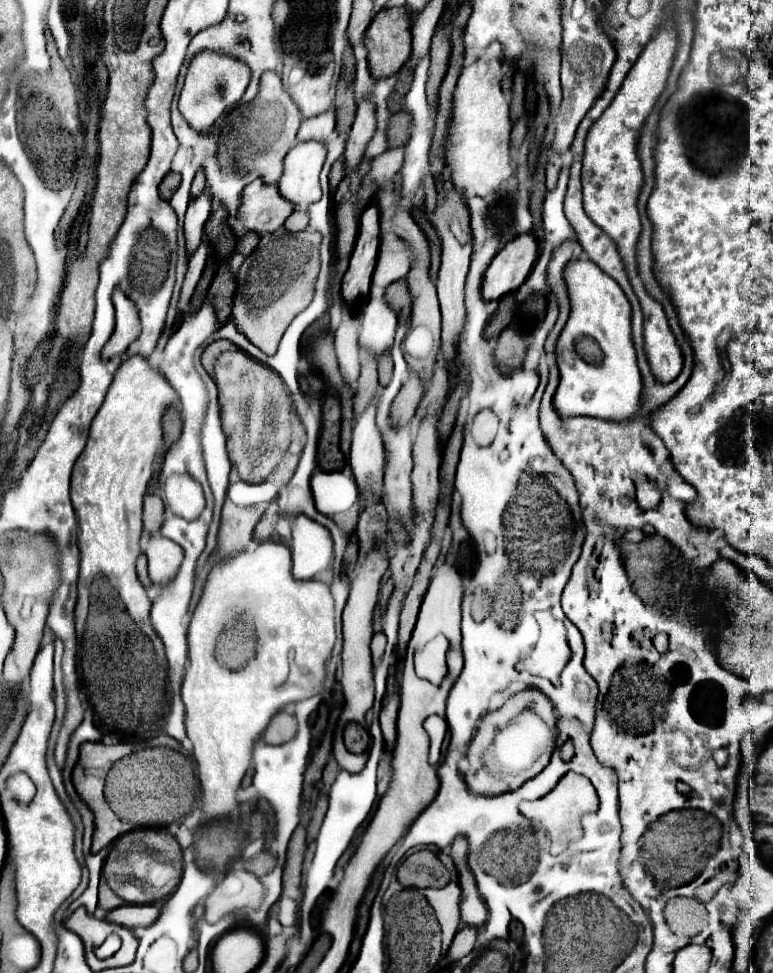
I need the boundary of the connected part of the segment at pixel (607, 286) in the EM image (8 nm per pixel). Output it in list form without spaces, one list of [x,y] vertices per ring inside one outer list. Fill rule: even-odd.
[[[573,259],[569,265],[565,265],[563,279],[567,283],[567,293],[569,293],[569,319],[557,339],[557,365],[559,365],[559,387],[553,397],[553,407],[559,419],[569,419],[569,417],[579,417],[579,415],[589,415],[589,417],[601,417],[601,419],[613,419],[613,421],[627,421],[629,417],[635,415],[641,403],[641,375],[637,367],[637,357],[631,341],[631,305],[621,291],[621,287],[605,275],[595,263],[589,259]],[[581,335],[593,337],[601,349],[603,349],[603,361],[599,365],[585,363],[575,351],[573,351],[573,341]]]

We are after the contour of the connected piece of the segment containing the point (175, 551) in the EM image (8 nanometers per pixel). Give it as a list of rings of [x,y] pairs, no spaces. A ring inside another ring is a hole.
[[[153,535],[149,539],[145,555],[149,559],[149,577],[151,577],[153,585],[161,585],[161,583],[167,583],[169,579],[173,579],[181,565],[181,559],[183,559],[181,547],[173,541],[165,539],[163,535]]]

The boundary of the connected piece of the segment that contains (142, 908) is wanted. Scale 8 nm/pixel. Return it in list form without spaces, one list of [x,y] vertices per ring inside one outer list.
[[[159,903],[157,905],[121,905],[113,911],[109,911],[105,915],[107,921],[123,925],[127,929],[135,929],[135,927],[147,927],[149,923],[153,923],[153,919],[157,919],[159,915]]]

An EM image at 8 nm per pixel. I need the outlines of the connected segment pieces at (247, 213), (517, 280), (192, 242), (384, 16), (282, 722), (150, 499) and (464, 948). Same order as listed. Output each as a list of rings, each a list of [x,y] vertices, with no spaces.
[[[255,179],[241,193],[237,221],[245,231],[263,235],[281,229],[291,213],[293,205],[281,199],[277,185],[263,185],[261,179]]]
[[[519,235],[509,241],[491,261],[483,275],[481,297],[485,301],[497,301],[507,293],[513,293],[525,281],[529,269],[537,259],[535,235]]]
[[[203,191],[197,199],[189,201],[189,209],[185,215],[183,231],[185,231],[185,243],[187,243],[187,257],[191,257],[197,247],[203,241],[203,225],[211,215],[211,203],[207,191]]]
[[[403,7],[383,9],[367,27],[365,47],[369,71],[375,79],[395,75],[411,53],[411,17]]]
[[[285,707],[285,711],[277,713],[277,715],[269,721],[269,725],[267,725],[267,729],[263,731],[261,739],[263,739],[265,743],[269,743],[269,745],[281,745],[281,743],[289,741],[289,739],[295,735],[295,729],[297,729],[297,725],[295,725],[291,707]]]
[[[145,495],[143,497],[143,525],[147,533],[155,533],[161,527],[163,519],[163,501],[157,495]]]
[[[473,927],[459,929],[447,955],[469,955],[475,947],[475,939],[477,939],[477,929],[473,929]]]

